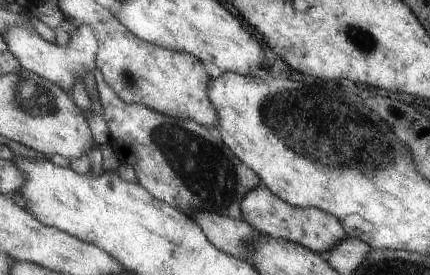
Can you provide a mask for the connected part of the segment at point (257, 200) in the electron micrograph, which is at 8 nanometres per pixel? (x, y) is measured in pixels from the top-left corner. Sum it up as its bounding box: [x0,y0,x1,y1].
[240,184,348,254]

